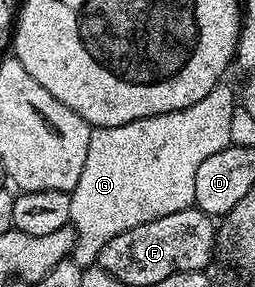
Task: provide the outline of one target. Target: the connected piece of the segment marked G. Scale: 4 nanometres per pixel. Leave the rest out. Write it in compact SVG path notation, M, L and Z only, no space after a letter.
M217 83L208 97L196 101L196 105L188 109L144 117L128 125L91 130L88 157L84 161L80 181L76 181L73 191L69 192L70 223L77 234L77 243L72 252L76 266L83 269L95 266L100 249L104 249L104 245L112 241L116 233L124 233L124 229L136 229L136 225L144 225L148 221L168 217L168 213L180 213L180 209L194 206L196 169L200 169L200 161L231 146L230 134L236 104L234 91L228 83Z

